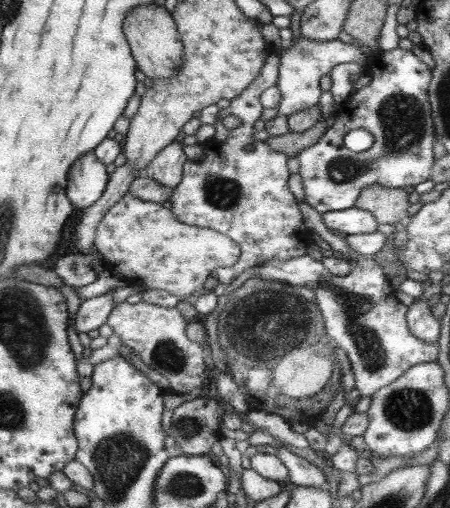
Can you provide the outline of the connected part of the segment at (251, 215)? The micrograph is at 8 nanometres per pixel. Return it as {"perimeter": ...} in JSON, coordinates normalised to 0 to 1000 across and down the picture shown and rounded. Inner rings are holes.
{"perimeter":[[[607,102],[589,108],[567,157],[511,195],[504,213],[487,215],[476,240],[478,262],[458,285],[460,301],[436,317],[411,315],[402,352],[373,392],[382,404],[376,415],[398,439],[484,455],[531,484],[533,498],[518,522],[471,533],[496,561],[507,561],[540,530],[589,514],[638,514],[682,494],[689,455],[676,445],[660,394],[640,370],[644,343],[633,327],[640,309],[607,297],[547,295],[549,285],[567,285],[562,242],[580,230],[584,215],[576,187],[613,167],[618,132],[620,118]],[[500,226],[529,234],[518,254],[496,248]]]}

